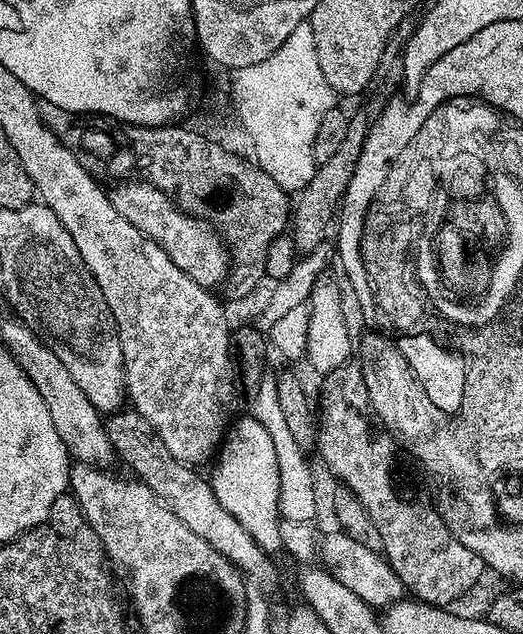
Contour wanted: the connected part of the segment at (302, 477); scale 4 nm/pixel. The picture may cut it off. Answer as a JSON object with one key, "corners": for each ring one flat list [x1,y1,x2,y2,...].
{"corners":[[266,374,257,392,256,399,250,403,251,416,267,428,272,443,275,444,277,467,280,470,280,499,278,512,283,518,302,522,313,522,314,519,314,477,310,474,310,465,306,462,304,449,297,445,279,404,277,378,273,374]]}

